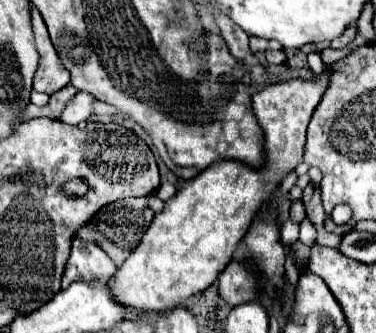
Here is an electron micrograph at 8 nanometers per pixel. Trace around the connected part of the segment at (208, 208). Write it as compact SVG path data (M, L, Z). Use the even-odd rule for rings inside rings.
M323 71L317 79L289 79L283 83L275 83L265 87L263 91L255 93L251 97L253 103L253 115L263 129L265 135L265 161L261 167L251 167L233 159L221 159L209 169L203 169L199 175L181 181L177 193L165 201L165 209L155 215L153 225L149 225L145 237L133 249L133 253L127 257L127 261L117 269L111 291L123 305L129 305L131 309L143 311L143 313L161 313L163 309L169 311L181 303L187 301L187 297L205 291L209 285L213 285L219 277L219 273L225 269L225 265L233 259L233 251L237 249L239 241L245 237L249 225L253 223L255 215L263 207L267 199L271 199L273 191L279 187L279 183L289 175L301 161L303 161L303 145L305 145L305 131L309 125L309 119L319 105L327 85L329 85L329 71Z

